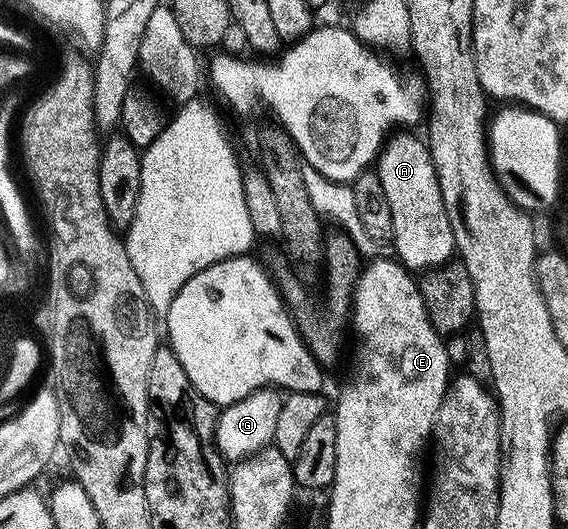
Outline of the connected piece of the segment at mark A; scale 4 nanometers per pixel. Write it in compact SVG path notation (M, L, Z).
M400 131L389 136L380 150L378 172L382 191L386 191L386 201L390 203L391 218L394 219L390 244L396 248L395 256L409 271L427 271L453 260L456 240L442 199L442 187L438 183L432 152L421 138L419 141L412 133L415 132Z

